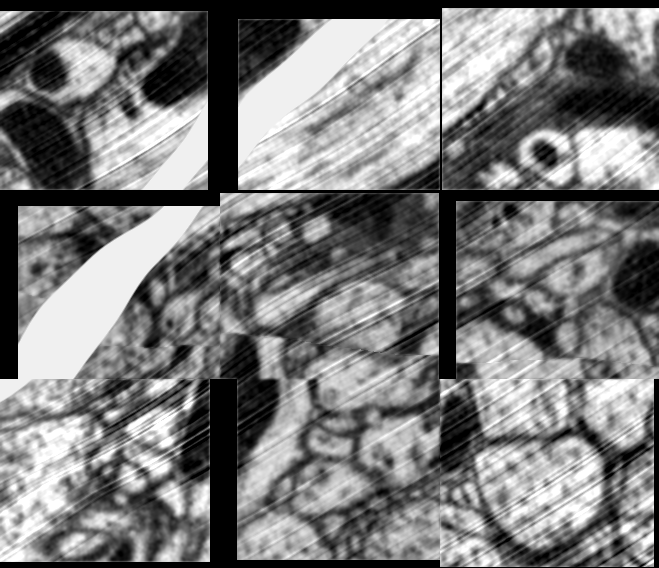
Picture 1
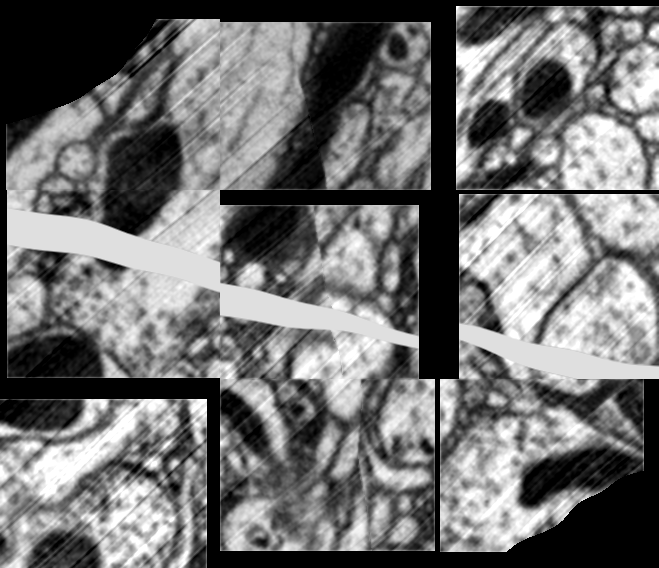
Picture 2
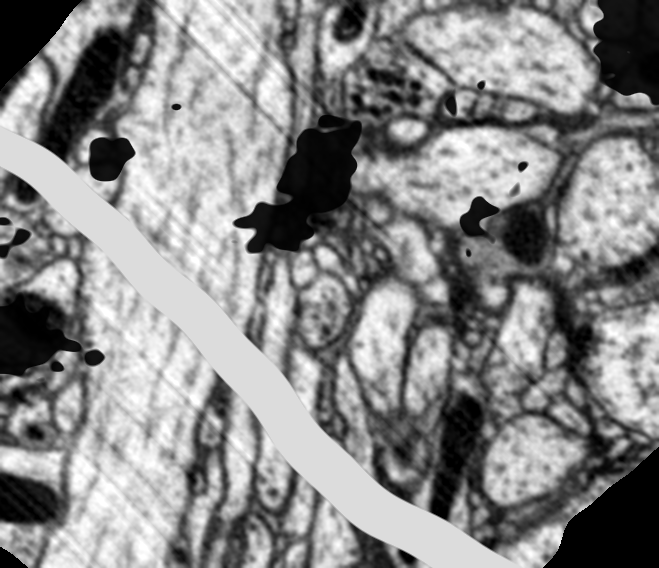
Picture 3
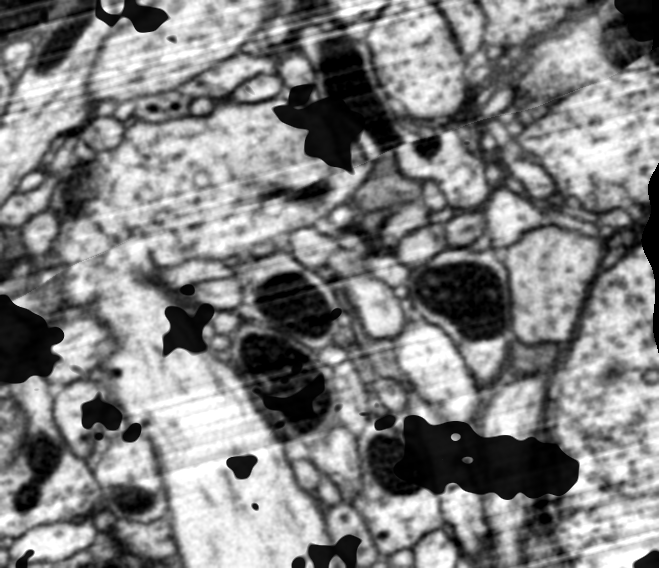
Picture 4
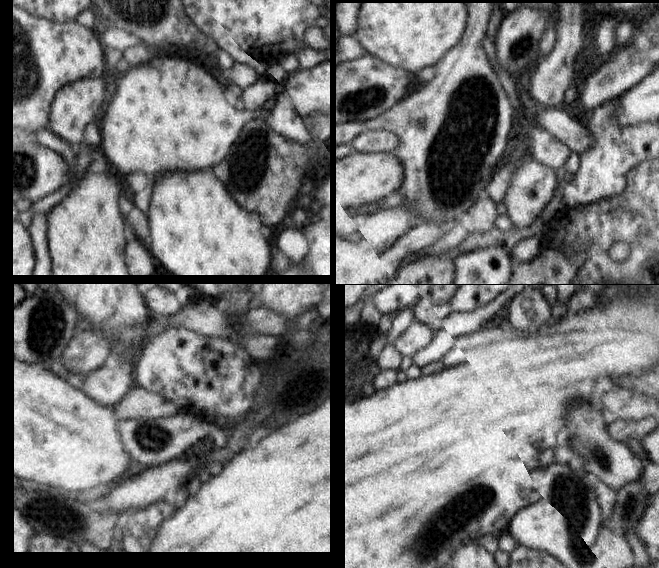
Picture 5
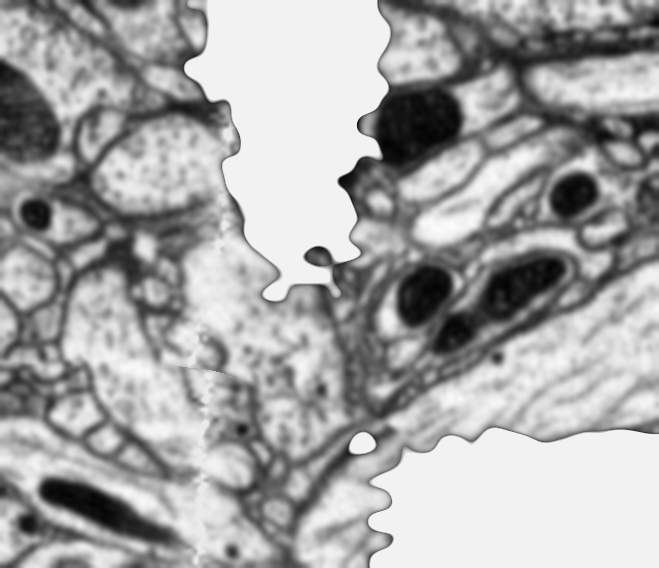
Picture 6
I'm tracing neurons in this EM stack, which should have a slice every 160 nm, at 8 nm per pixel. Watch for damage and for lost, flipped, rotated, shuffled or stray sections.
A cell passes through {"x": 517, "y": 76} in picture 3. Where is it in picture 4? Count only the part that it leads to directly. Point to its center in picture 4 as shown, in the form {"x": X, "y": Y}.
{"x": 196, "y": 25}

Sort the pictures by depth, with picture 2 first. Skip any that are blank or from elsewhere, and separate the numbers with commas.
2, 1, 5, 3, 6, 4

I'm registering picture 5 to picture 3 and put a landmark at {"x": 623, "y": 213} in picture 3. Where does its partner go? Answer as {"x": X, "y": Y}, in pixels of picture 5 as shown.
{"x": 162, "y": 116}

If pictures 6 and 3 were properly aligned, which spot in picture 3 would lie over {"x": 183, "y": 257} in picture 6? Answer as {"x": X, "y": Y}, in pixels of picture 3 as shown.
{"x": 524, "y": 155}

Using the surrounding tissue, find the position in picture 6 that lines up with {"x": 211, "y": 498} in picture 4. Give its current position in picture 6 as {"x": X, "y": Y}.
{"x": 606, "y": 384}

